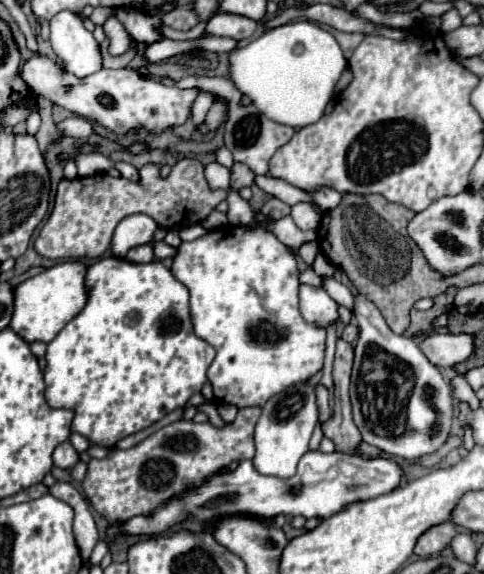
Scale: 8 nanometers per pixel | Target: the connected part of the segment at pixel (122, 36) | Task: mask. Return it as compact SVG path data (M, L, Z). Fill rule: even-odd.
M117 17L107 19L105 25L103 25L103 29L105 29L105 35L109 39L109 55L119 57L119 55L129 53L133 49L135 39L127 33L127 29L123 27L123 23Z

